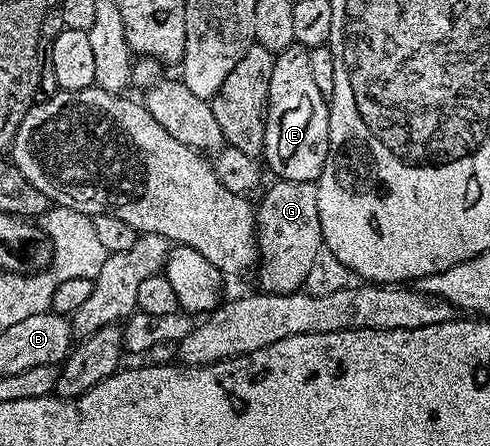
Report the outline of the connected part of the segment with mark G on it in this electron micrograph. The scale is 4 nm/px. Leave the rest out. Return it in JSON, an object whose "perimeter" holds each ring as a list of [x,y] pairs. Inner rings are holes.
{"perimeter":[[[279,179],[257,203],[257,272],[264,292],[285,295],[298,292],[311,275],[319,250],[324,250],[321,217],[317,209],[318,186],[305,181]]]}

